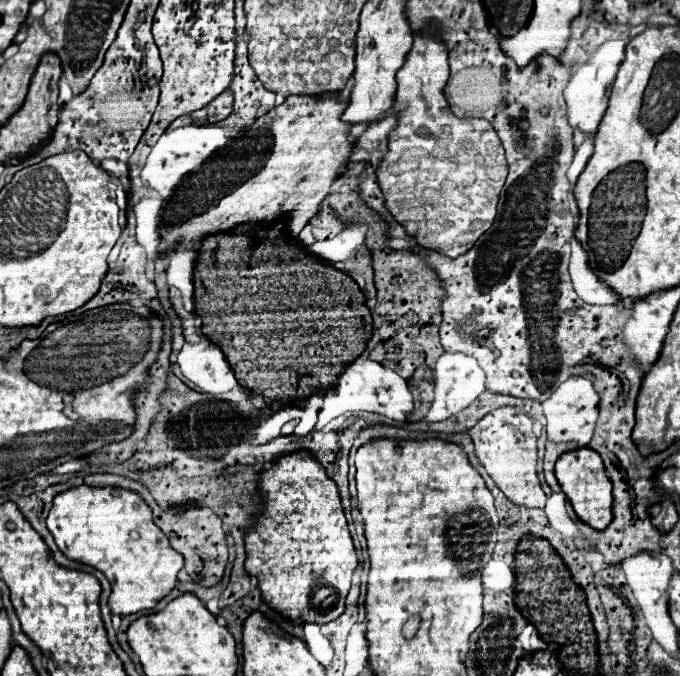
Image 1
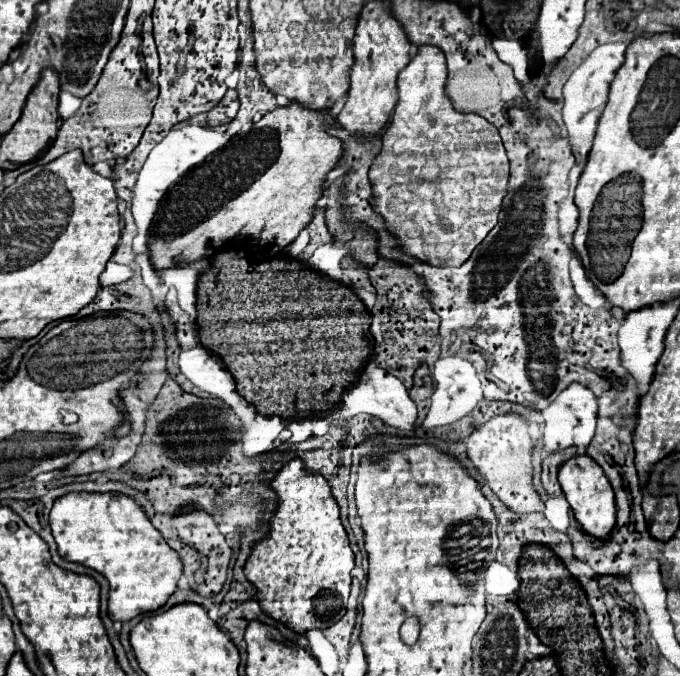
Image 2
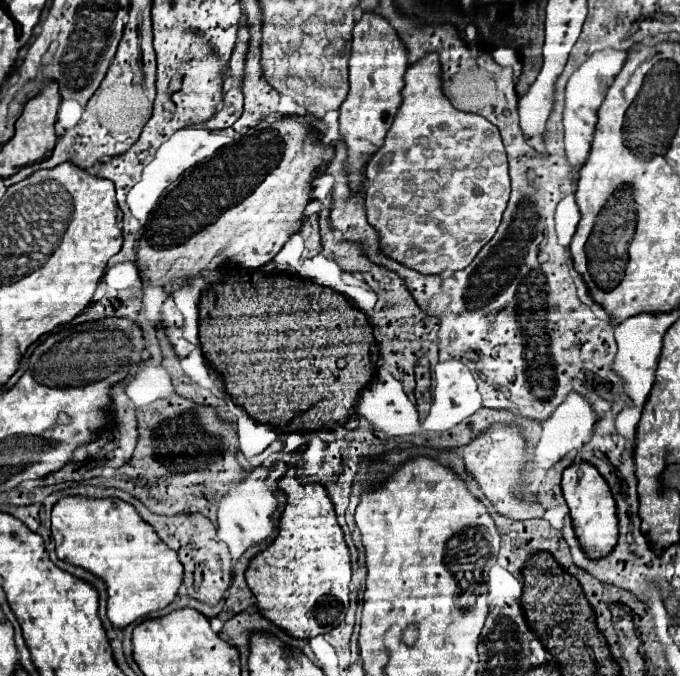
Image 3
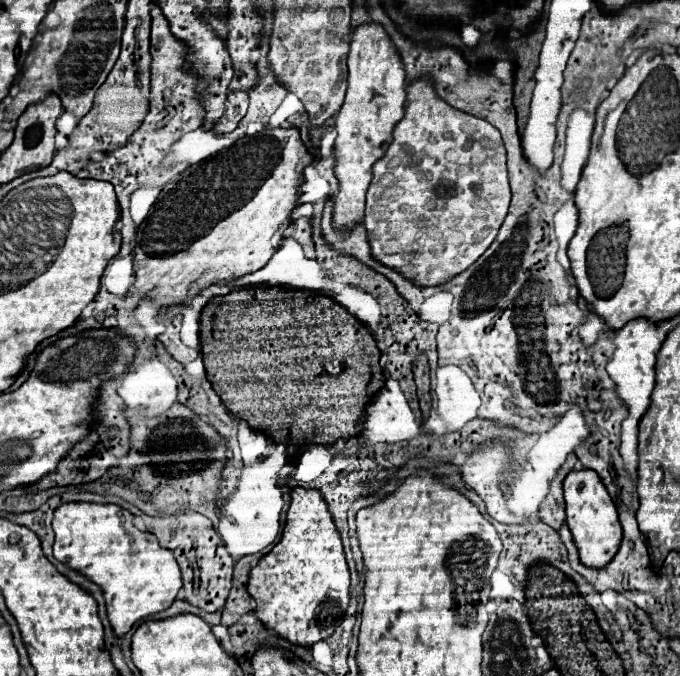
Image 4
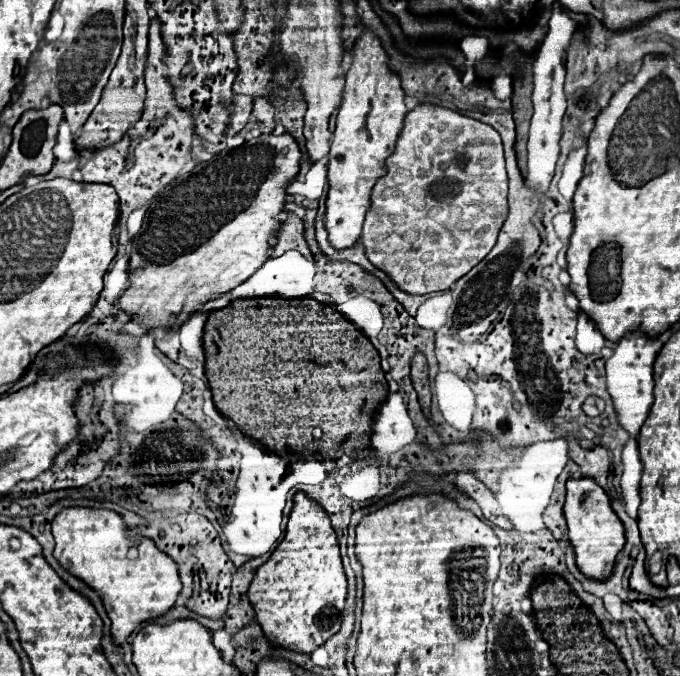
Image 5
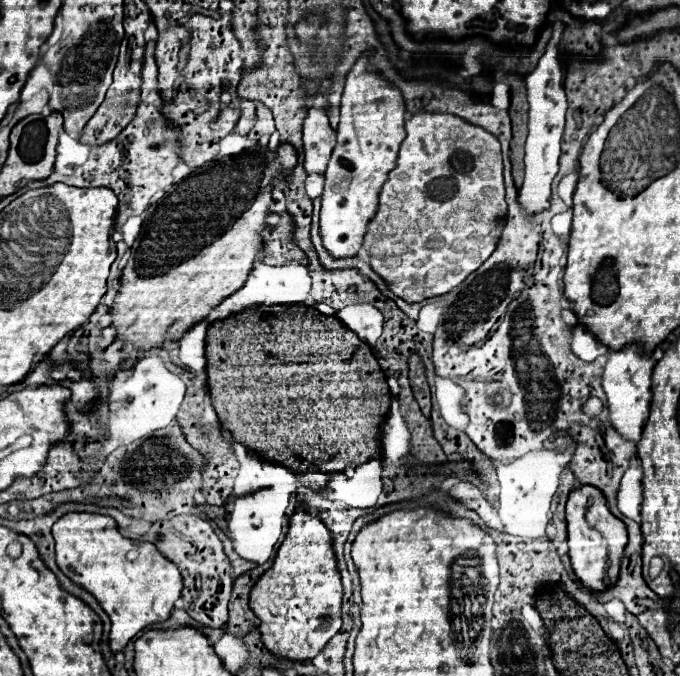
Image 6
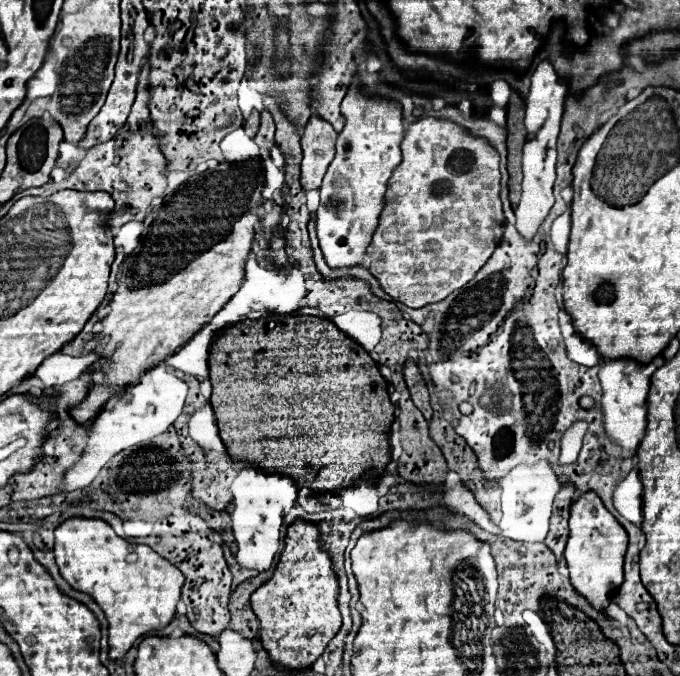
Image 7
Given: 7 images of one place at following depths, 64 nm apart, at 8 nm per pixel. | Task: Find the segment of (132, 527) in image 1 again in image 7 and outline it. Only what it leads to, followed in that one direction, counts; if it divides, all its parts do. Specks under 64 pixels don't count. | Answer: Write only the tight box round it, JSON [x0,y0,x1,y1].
[54,518,184,660]

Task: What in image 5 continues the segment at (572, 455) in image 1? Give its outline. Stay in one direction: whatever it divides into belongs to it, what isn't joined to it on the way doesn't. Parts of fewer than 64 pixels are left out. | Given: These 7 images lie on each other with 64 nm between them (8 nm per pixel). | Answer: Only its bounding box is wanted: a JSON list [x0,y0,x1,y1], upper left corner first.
[564,478,626,580]

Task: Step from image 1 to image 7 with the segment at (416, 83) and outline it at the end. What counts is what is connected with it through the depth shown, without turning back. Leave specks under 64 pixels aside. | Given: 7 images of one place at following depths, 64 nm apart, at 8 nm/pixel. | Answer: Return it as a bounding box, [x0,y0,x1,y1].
[368,118,504,308]

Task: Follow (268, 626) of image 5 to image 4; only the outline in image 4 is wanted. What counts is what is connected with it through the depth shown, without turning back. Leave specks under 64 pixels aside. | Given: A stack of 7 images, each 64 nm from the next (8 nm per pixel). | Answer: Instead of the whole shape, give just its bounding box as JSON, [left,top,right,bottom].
[248,488,350,646]

